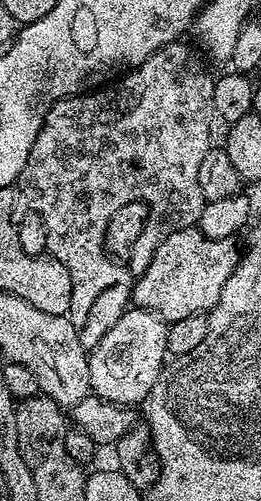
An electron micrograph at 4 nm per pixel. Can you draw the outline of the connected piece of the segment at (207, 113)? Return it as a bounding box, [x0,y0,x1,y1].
[20,41,215,259]

